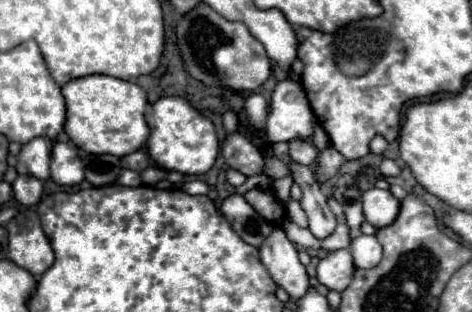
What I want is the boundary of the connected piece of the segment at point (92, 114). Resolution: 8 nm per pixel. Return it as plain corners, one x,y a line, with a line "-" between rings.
87,75
65,83
61,89
67,103
65,133
85,153
111,153
115,157
125,157
147,143
149,127
143,117
147,93
137,83
109,75

